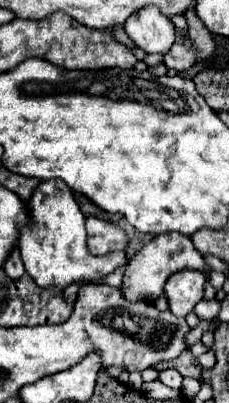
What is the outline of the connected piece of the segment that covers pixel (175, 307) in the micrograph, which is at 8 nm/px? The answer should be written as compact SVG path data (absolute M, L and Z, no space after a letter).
M185 270L173 274L165 284L165 298L169 302L169 310L185 318L197 302L203 300L203 288L205 288L205 276L197 270Z

